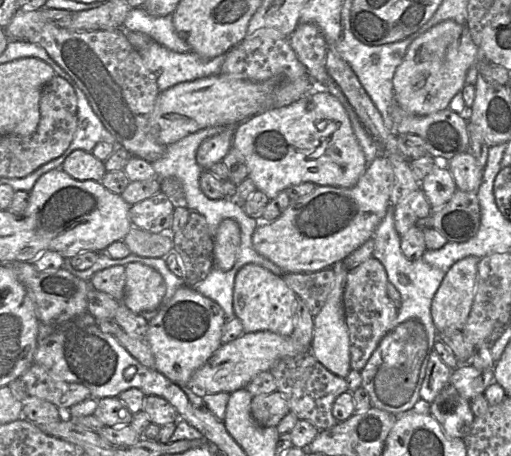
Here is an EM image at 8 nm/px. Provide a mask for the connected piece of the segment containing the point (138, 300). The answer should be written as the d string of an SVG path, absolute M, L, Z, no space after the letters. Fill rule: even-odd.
M139 262L125 265L126 283L123 303L135 314L160 308L166 291L163 277Z

